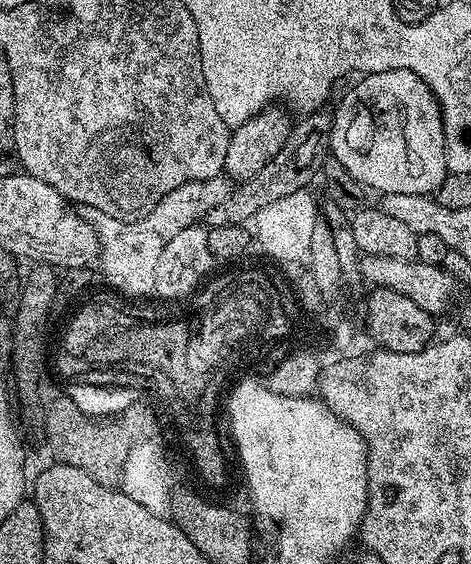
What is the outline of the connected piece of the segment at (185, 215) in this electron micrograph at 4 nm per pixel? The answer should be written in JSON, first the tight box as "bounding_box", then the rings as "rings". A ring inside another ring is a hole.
{"bounding_box":[81,175,232,293],"rings":[[[220,175],[204,181],[190,181],[169,191],[169,195],[165,195],[165,199],[161,199],[147,217],[136,221],[113,219],[113,215],[105,215],[88,205],[82,206],[81,216],[94,226],[95,233],[108,251],[109,258],[104,265],[111,281],[129,293],[143,293],[152,291],[152,278],[160,250],[164,250],[180,231],[185,231],[185,227],[200,224],[207,212],[229,197],[232,188],[231,178]]]}

